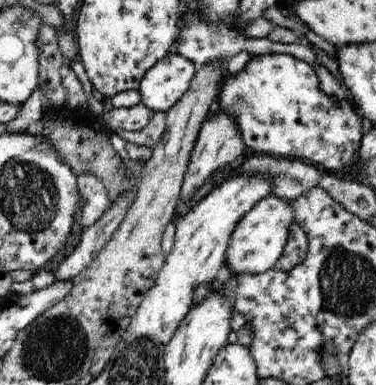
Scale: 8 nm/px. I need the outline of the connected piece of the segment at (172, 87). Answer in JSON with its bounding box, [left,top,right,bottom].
[139,54,198,112]

